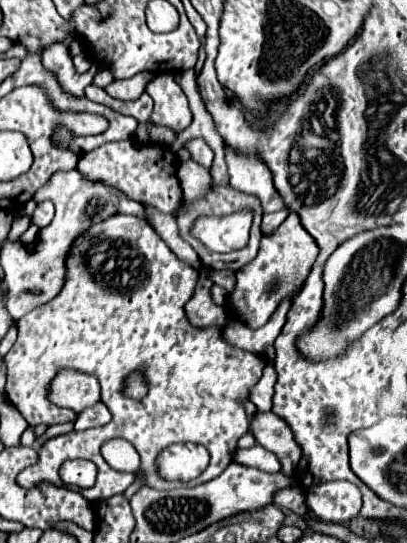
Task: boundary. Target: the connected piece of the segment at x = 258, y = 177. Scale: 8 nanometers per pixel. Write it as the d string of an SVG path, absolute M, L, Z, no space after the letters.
M226 147L226 163L230 171L230 185L240 193L254 195L260 201L264 215L284 209L284 201L272 187L272 175L260 159L250 159L246 155L240 157Z

